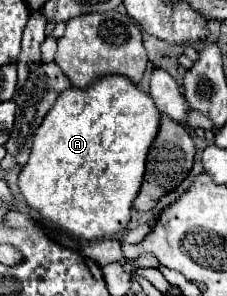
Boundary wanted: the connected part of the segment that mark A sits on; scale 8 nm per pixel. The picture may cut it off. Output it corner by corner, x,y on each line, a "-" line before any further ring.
103,77
87,89
69,87
51,107
39,125
27,165
19,171
19,191
29,209
33,209
51,227
79,239
111,239
127,229
131,221
133,199
139,193
147,151
159,129
159,109
149,93
139,91
127,77

